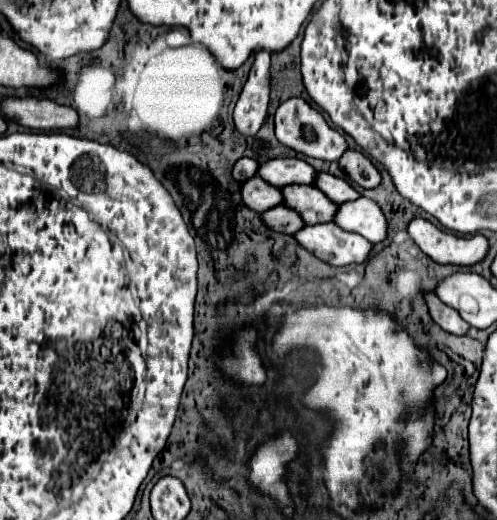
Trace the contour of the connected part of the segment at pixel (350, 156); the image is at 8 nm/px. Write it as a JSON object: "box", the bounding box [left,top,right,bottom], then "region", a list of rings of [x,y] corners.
{"box":[340,149,382,189],"region":[[[348,149],[342,157],[340,157],[340,169],[360,187],[364,189],[374,189],[380,185],[382,175],[380,171],[374,167],[374,163],[360,151],[352,151]]]}

